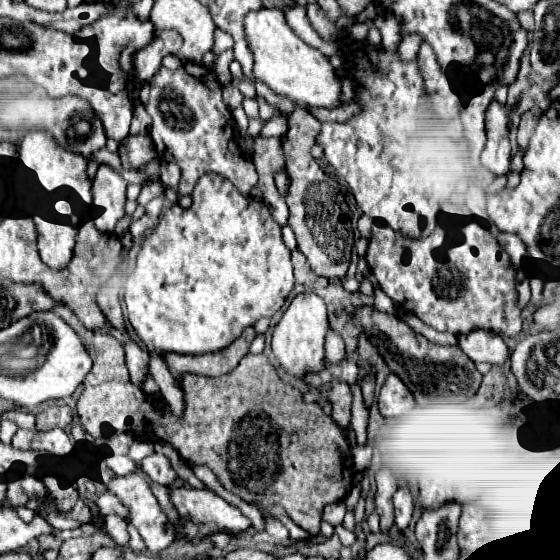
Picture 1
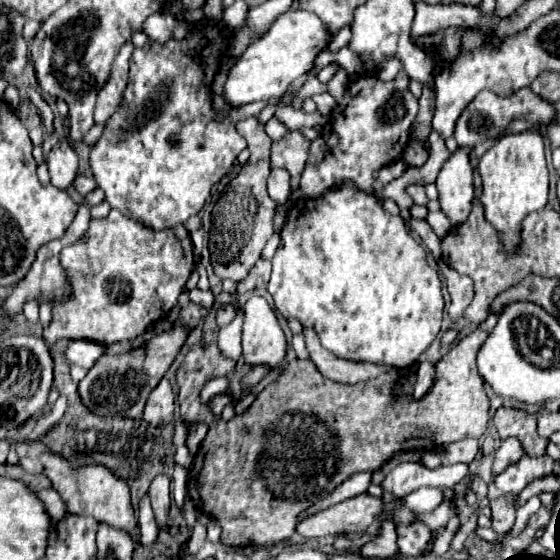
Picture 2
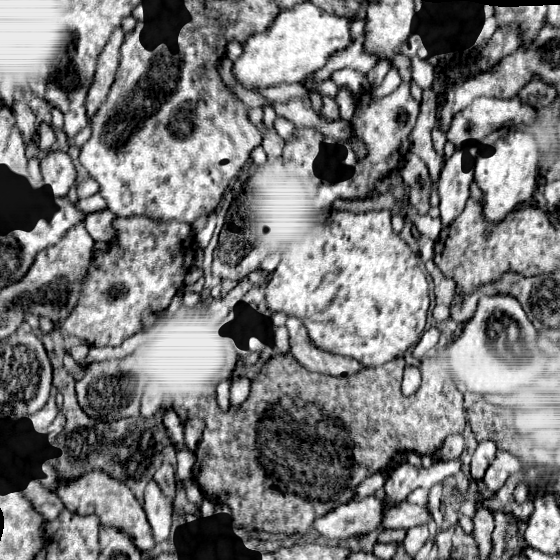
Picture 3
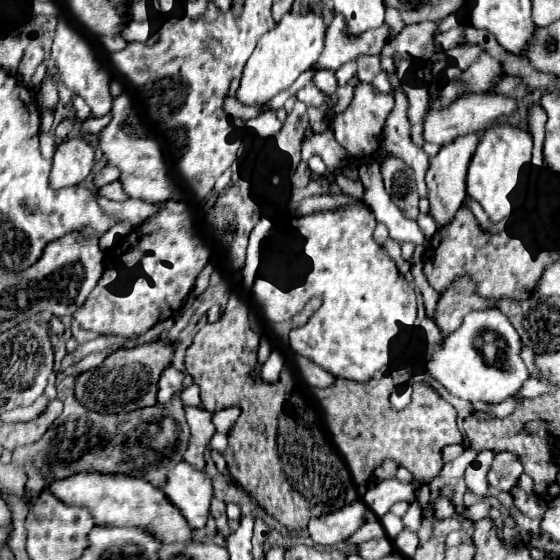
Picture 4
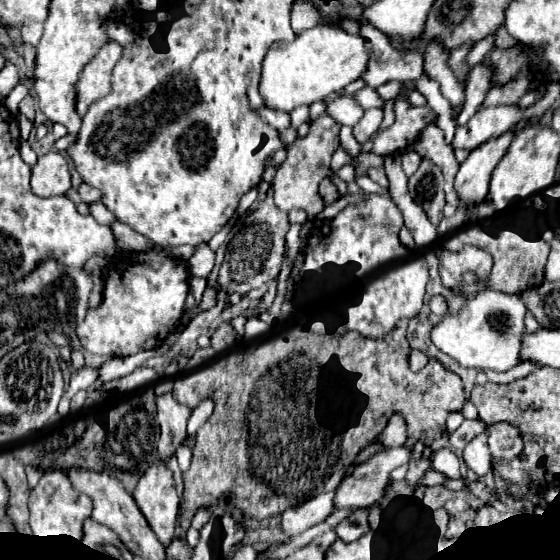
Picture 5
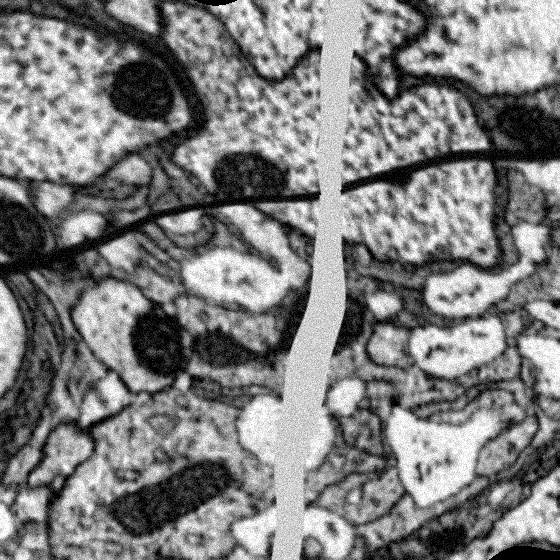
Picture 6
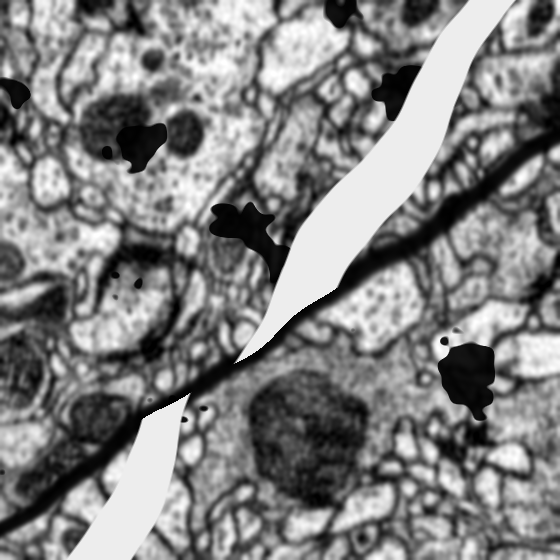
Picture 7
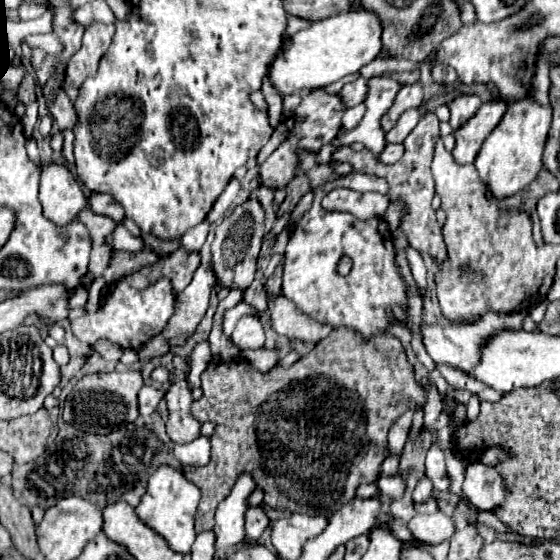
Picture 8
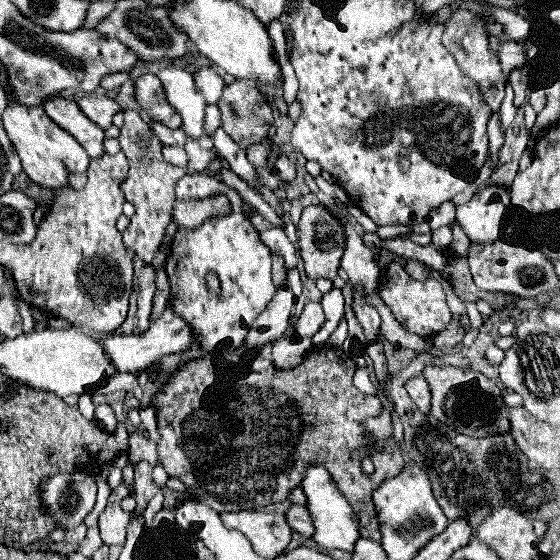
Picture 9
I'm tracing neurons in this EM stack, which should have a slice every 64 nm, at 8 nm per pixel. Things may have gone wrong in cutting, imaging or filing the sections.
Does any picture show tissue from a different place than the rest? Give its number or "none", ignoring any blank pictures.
6

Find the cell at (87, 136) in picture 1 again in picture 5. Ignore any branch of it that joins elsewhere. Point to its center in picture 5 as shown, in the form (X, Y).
(493, 122)

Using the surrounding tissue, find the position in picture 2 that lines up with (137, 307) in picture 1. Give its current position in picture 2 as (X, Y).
(431, 307)

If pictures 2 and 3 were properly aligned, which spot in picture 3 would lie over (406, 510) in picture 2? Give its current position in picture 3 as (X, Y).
(408, 509)

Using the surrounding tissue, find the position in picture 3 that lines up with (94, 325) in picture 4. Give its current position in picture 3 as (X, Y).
(85, 337)

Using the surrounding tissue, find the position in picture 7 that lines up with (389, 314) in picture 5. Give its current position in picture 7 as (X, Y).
(395, 333)

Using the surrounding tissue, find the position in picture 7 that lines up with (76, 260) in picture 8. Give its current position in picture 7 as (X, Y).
(71, 259)

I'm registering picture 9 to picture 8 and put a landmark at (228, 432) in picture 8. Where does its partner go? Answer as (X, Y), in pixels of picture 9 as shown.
(334, 427)

